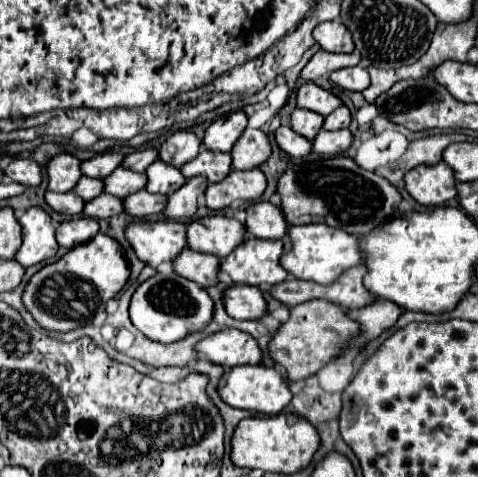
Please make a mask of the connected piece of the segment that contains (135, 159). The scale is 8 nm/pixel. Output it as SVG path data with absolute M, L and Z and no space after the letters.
M144 148L144 150L136 150L132 154L128 154L122 162L124 168L136 170L136 172L144 172L152 162L158 160L158 150L156 148Z

